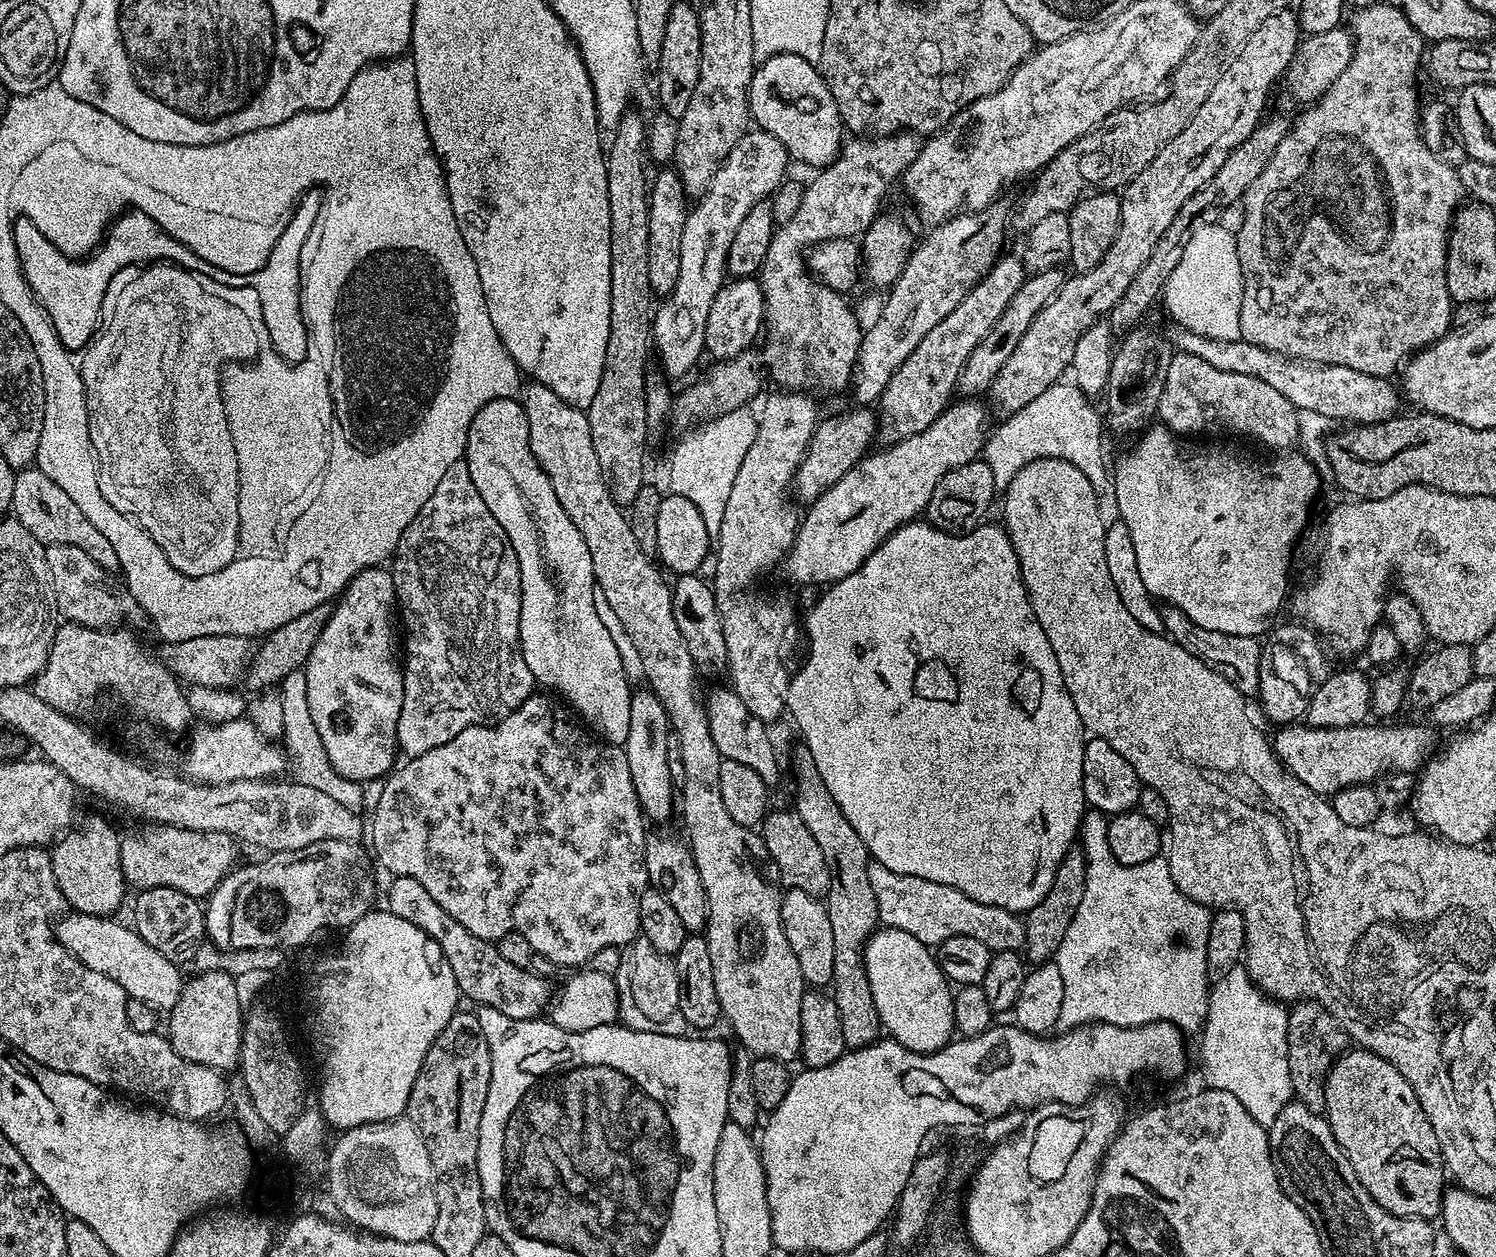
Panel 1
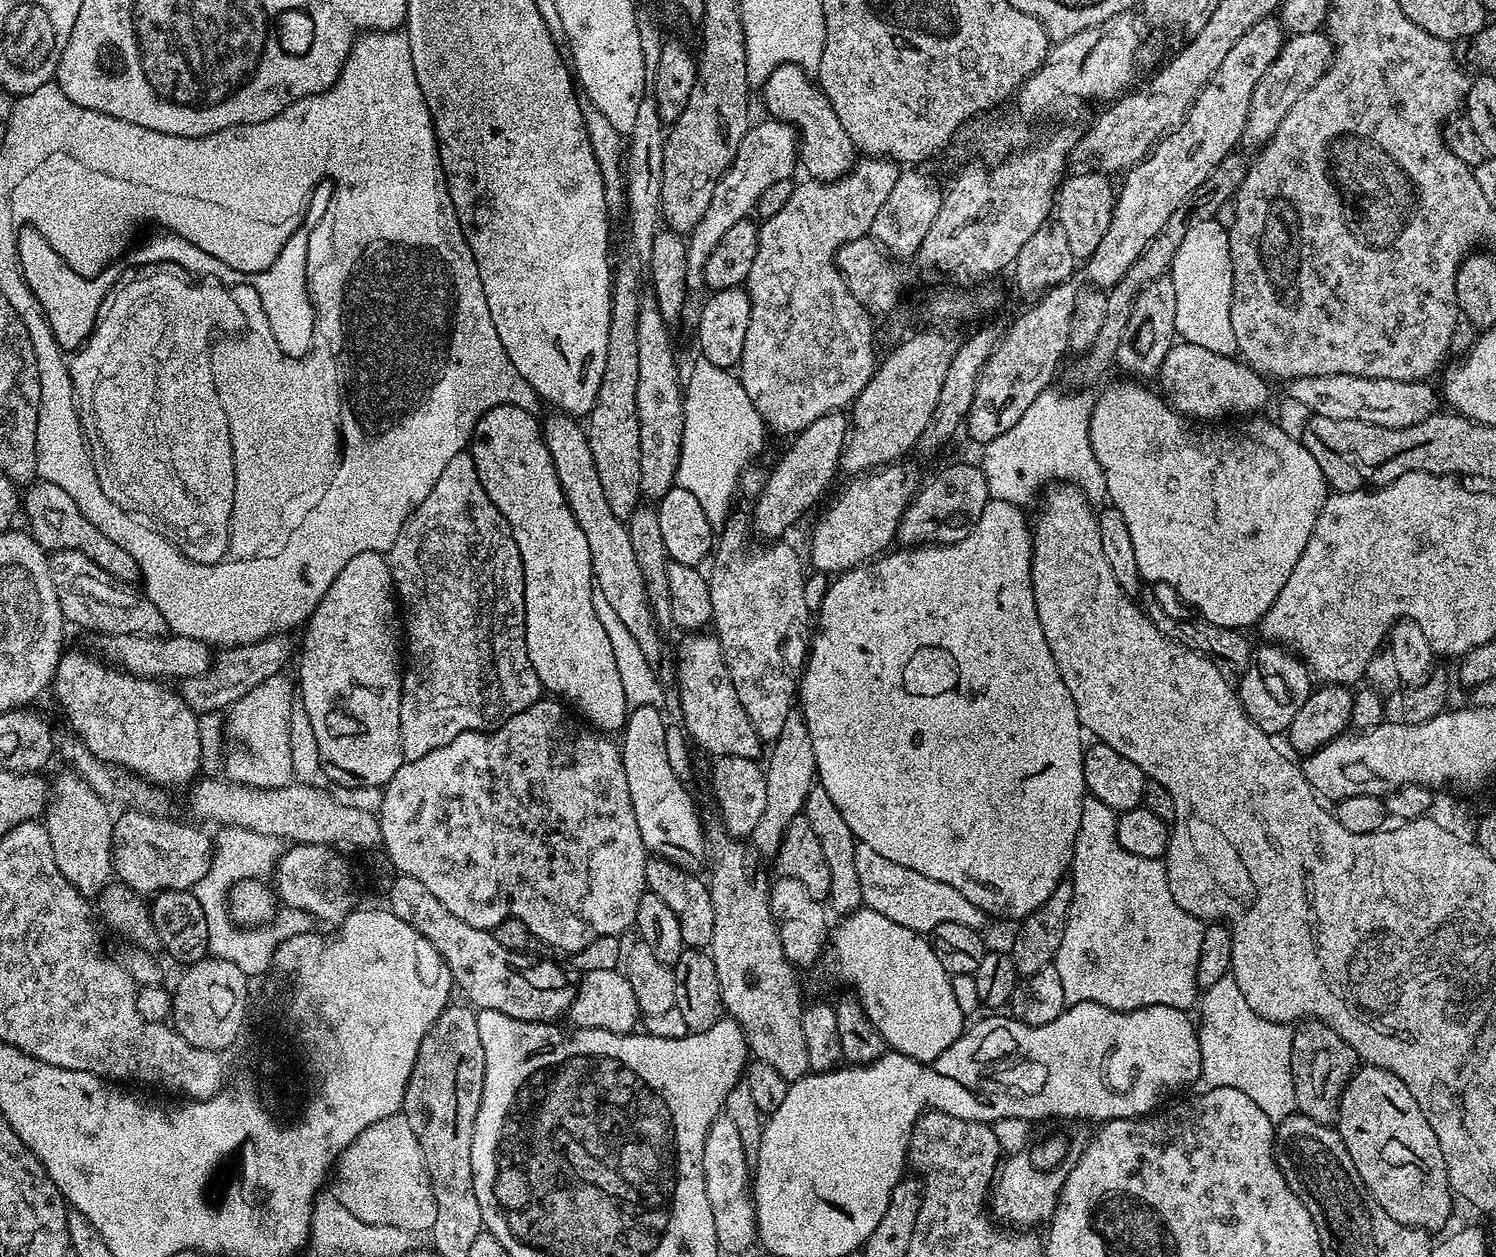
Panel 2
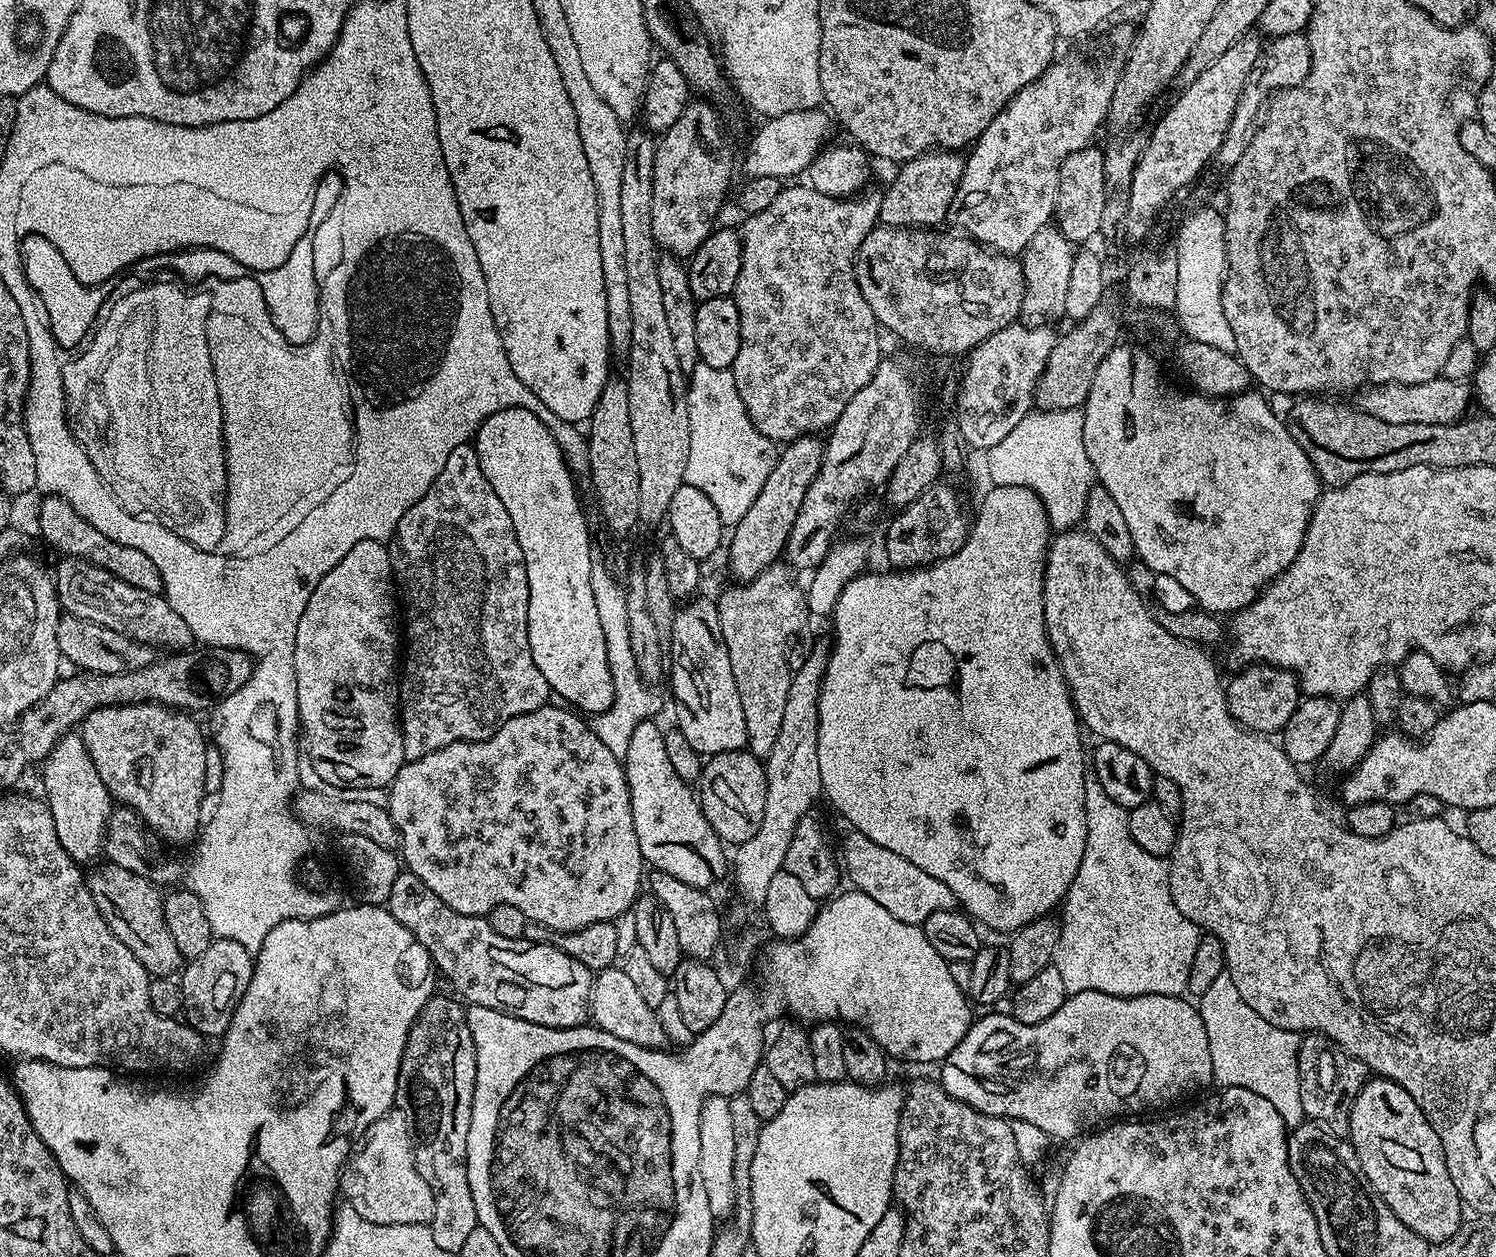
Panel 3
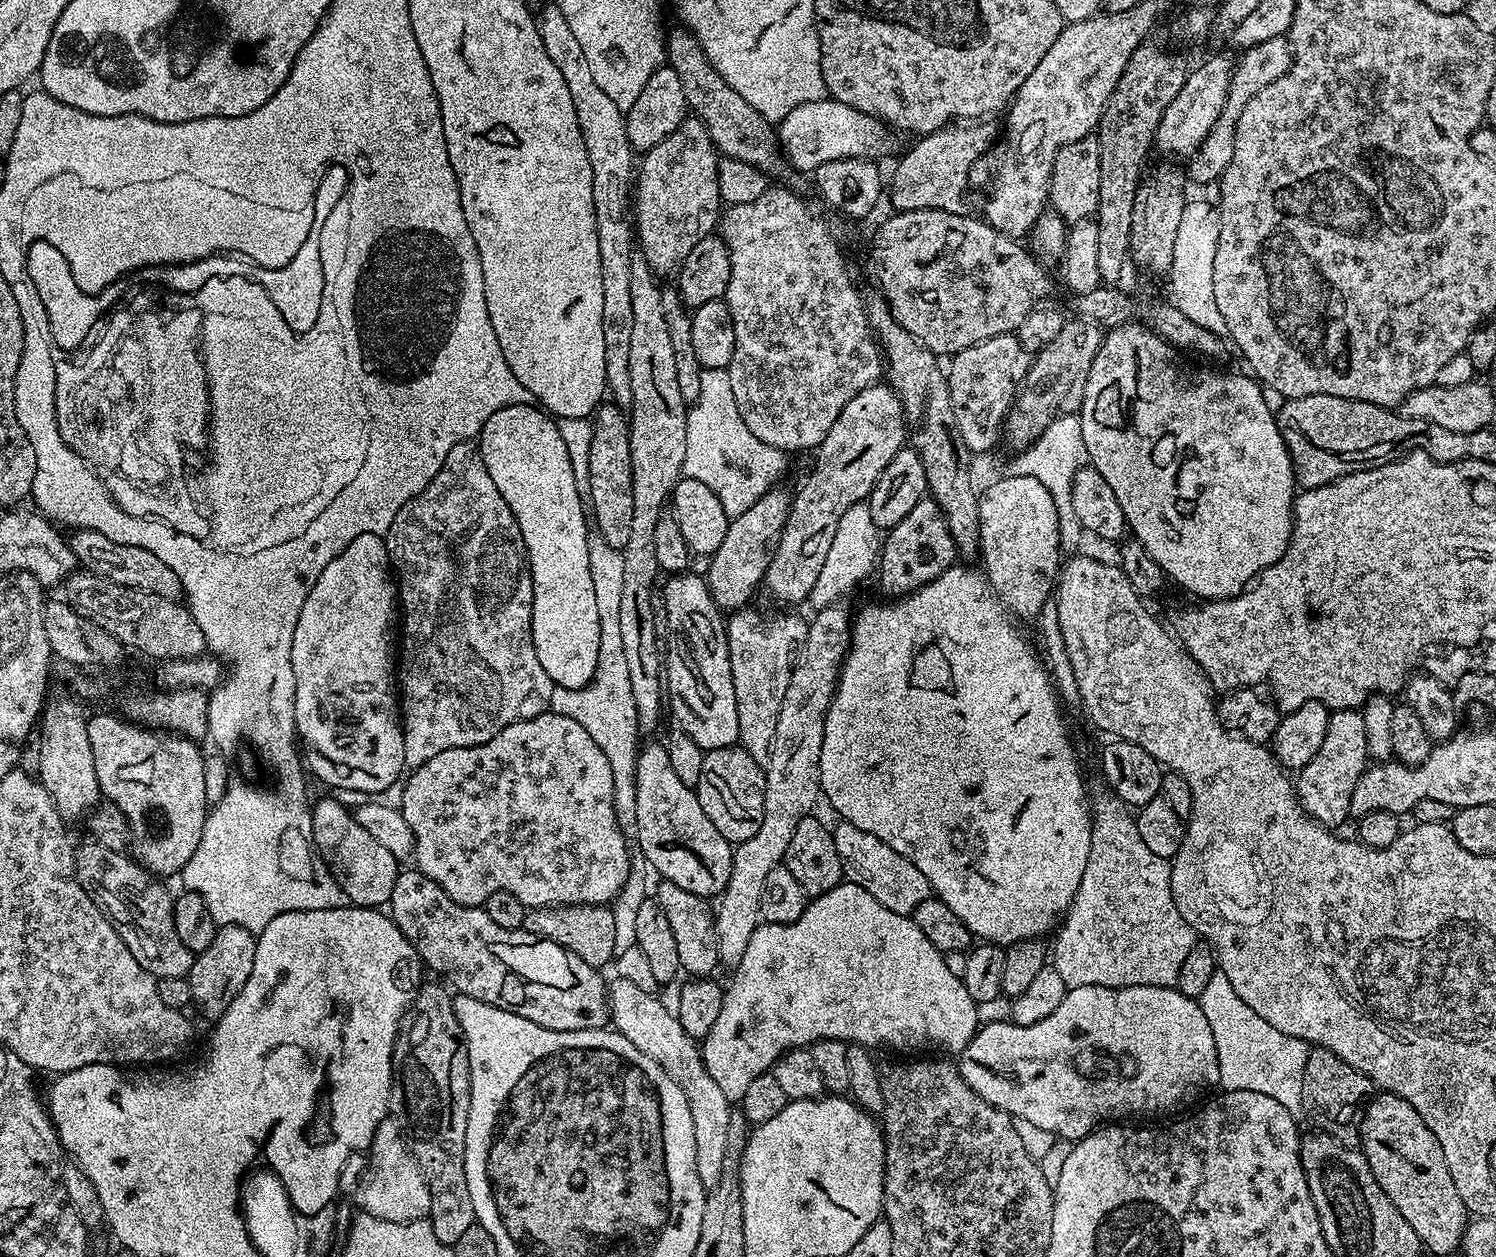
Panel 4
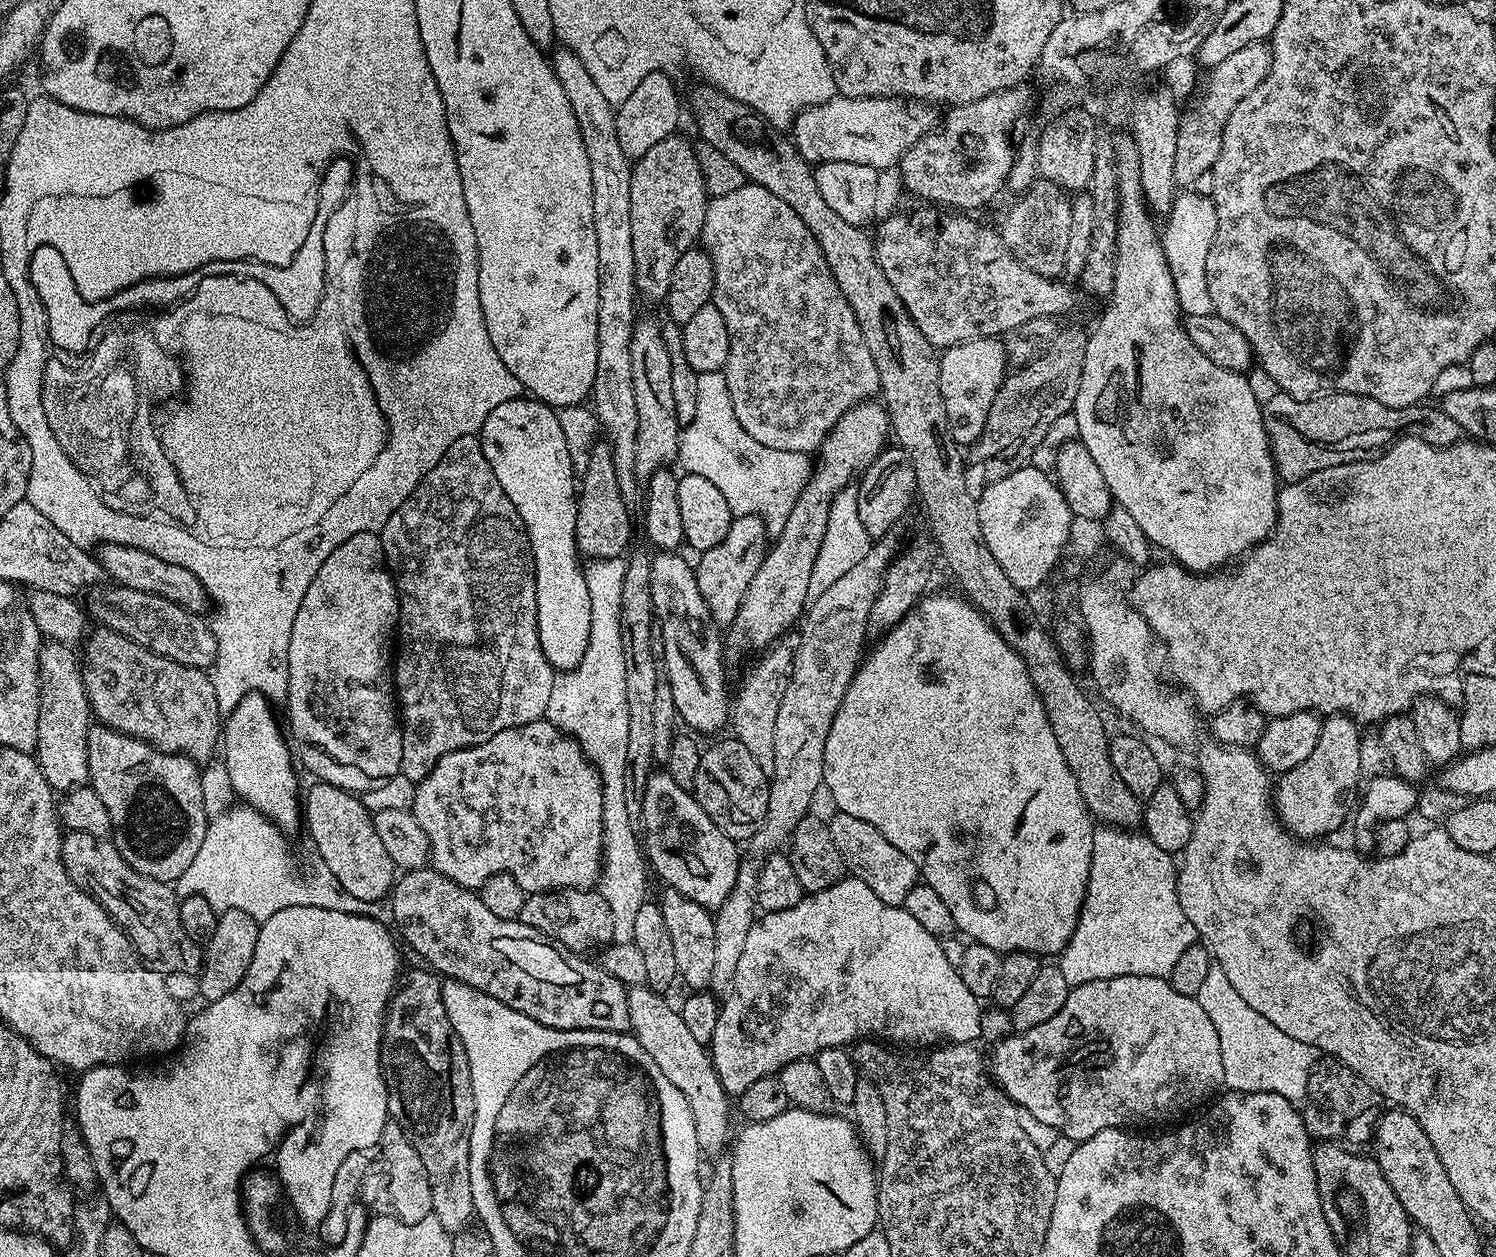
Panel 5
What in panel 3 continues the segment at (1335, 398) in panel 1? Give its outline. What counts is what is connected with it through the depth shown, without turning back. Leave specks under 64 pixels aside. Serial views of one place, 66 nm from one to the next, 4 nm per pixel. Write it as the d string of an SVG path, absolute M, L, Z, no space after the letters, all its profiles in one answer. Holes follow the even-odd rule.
M1442 375L1430 382L1417 384L1377 384L1363 389L1357 396L1360 397L1354 401L1354 404L1359 411L1391 424L1454 424L1469 415L1468 403L1471 405L1474 400L1473 389L1465 381L1448 380Z

